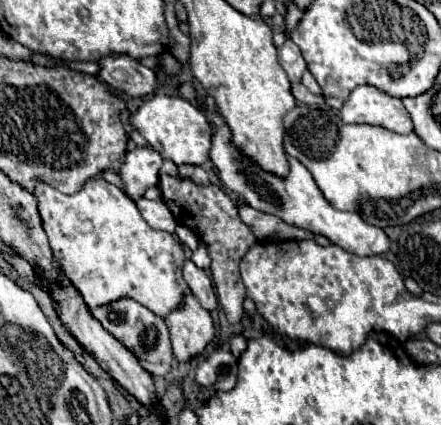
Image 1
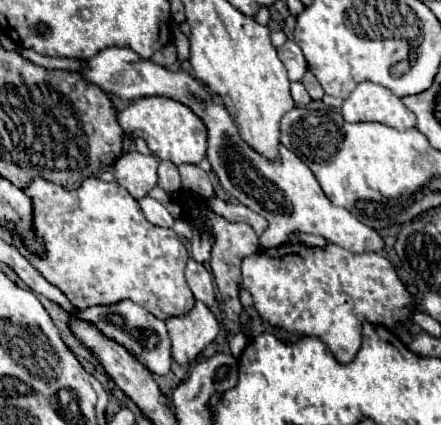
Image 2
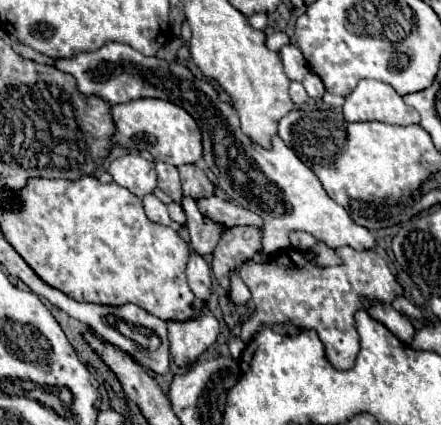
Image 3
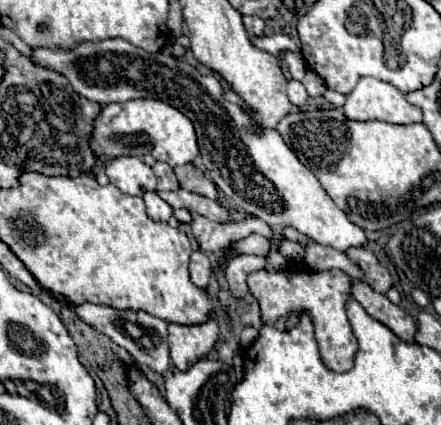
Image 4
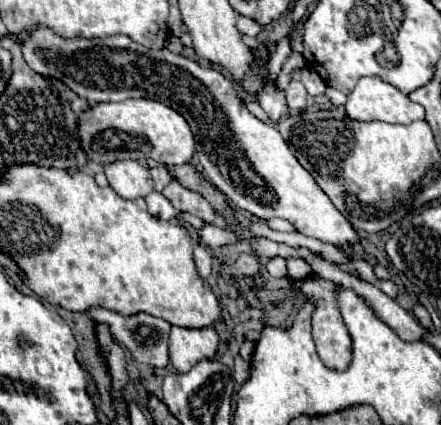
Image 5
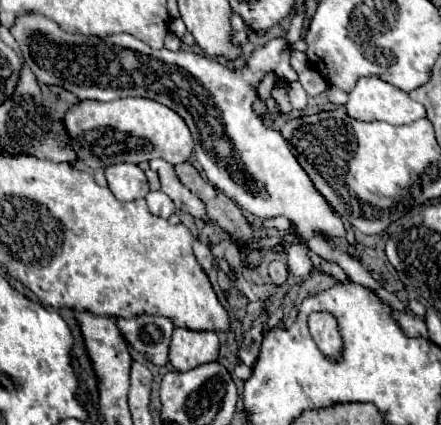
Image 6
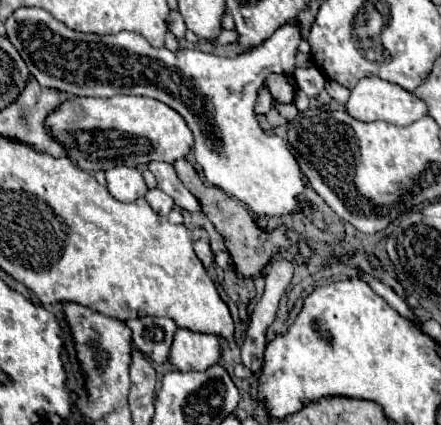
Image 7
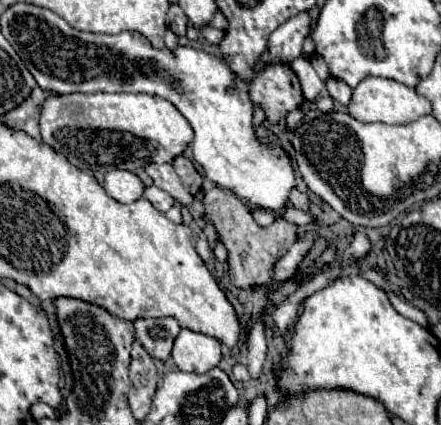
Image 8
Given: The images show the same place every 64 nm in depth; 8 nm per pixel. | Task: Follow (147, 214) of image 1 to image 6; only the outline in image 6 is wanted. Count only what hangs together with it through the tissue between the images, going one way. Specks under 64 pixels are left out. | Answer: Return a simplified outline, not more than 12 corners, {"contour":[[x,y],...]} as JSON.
{"contour":[[148,192],[150,212],[170,218],[176,212],[164,192]]}

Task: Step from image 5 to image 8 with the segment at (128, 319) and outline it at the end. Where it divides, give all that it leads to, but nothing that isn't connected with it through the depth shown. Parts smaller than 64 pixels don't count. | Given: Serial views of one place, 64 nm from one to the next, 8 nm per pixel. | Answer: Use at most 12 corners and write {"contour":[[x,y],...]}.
{"contour":[[174,318],[132,322],[136,340],[156,360],[168,360],[180,326]]}

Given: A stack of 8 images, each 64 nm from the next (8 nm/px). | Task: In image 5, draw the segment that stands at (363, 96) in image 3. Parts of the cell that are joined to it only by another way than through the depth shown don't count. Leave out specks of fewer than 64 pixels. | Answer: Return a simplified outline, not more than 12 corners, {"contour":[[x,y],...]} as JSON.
{"contour":[[360,78],[348,94],[352,120],[410,124],[424,108],[380,78]]}

